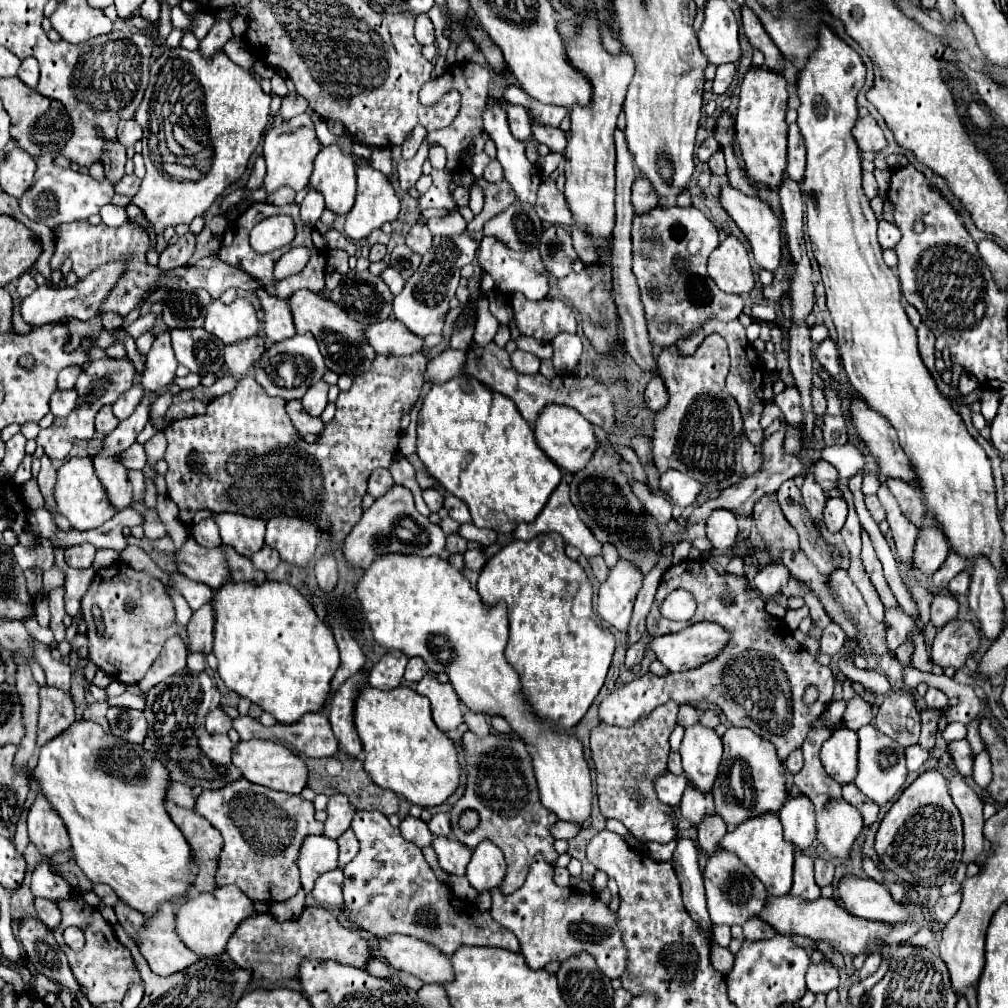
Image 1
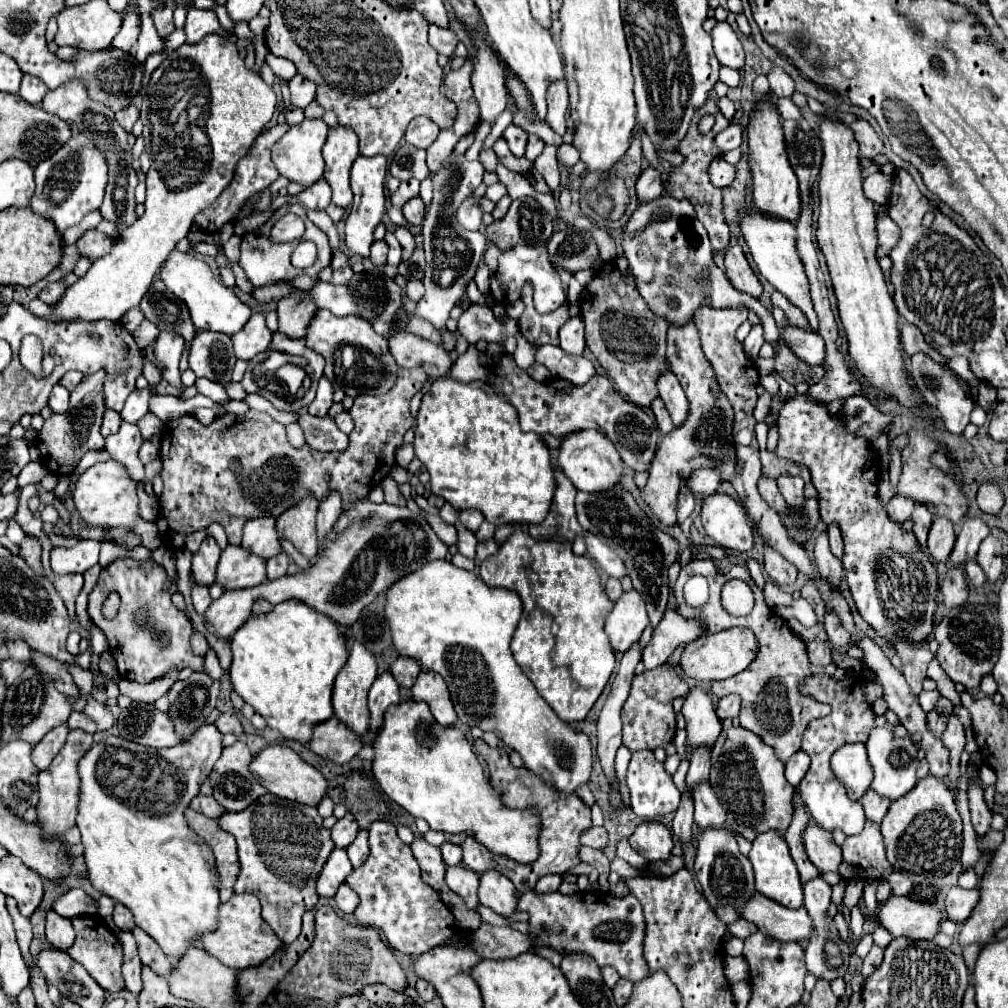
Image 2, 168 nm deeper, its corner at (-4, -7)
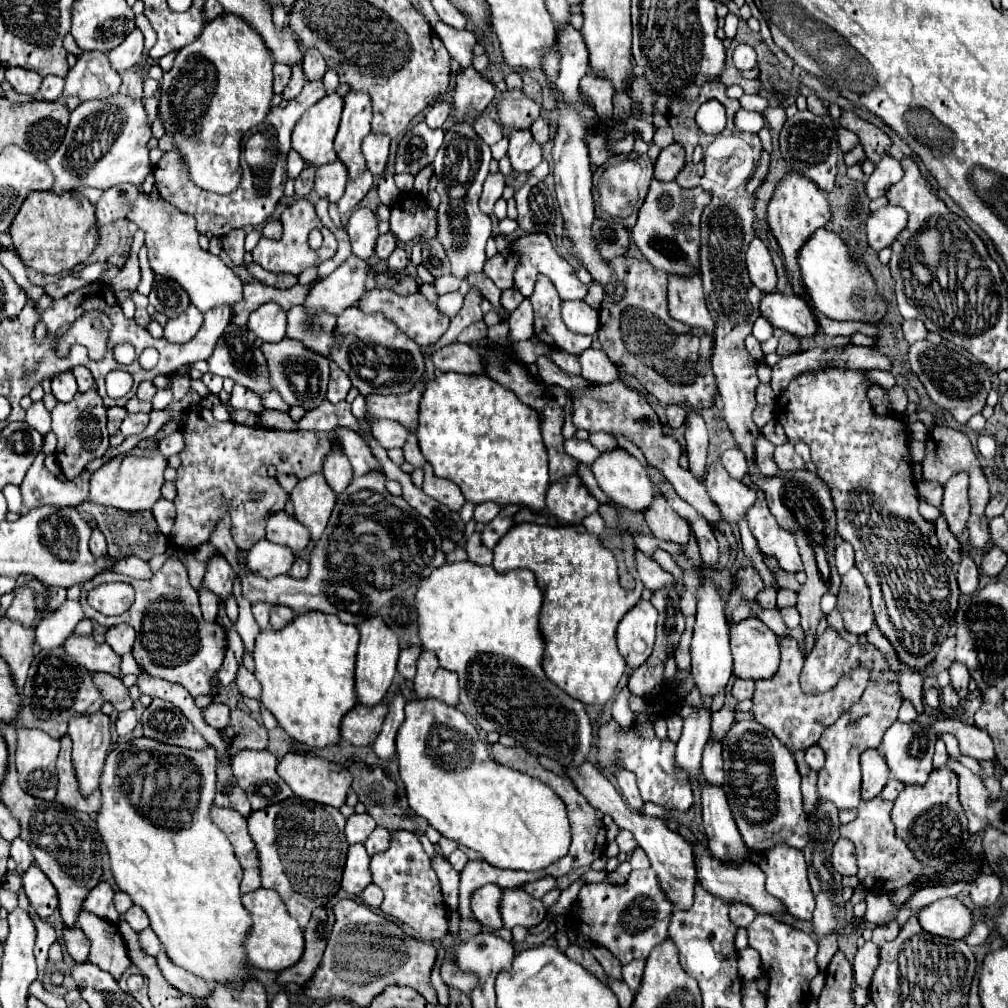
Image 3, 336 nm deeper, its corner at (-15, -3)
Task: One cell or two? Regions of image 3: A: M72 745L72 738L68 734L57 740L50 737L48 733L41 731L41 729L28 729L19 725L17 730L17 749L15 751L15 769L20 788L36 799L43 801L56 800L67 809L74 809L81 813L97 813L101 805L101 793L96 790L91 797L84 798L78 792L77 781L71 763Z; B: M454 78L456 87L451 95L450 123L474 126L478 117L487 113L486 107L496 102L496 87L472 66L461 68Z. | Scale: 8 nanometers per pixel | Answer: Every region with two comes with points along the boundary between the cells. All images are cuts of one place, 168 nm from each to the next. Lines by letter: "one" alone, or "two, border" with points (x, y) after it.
A: two, border (59, 740), (60, 747), (54, 765), (54, 774), (56, 776), (55, 799)
B: one

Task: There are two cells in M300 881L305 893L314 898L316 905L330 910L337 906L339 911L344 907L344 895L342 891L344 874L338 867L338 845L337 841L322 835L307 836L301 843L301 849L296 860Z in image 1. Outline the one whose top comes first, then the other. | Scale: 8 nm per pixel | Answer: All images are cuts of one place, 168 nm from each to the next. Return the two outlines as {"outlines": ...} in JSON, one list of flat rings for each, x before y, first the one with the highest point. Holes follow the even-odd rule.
{"outlines":[[[322,835,305,837,296,863,301,885,308,895,321,874,338,868,337,841]],[[339,867,330,872,324,872,315,880,313,888,310,890,316,905,323,906,330,910,337,906,339,911,344,907,344,895,342,891,344,874]]]}

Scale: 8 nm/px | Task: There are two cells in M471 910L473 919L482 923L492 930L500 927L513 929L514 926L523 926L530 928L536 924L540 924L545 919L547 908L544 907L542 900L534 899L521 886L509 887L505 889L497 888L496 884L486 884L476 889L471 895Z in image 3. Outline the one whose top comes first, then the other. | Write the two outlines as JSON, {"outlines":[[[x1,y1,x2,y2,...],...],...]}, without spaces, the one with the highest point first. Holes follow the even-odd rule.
{"outlines":[[[486,884,471,895,473,919,492,930,499,929,503,922,499,913,499,901,502,891,496,884]],[[521,886,501,889,499,913,503,927,513,929,514,926,530,928,545,919,547,908,542,900,534,899]]]}

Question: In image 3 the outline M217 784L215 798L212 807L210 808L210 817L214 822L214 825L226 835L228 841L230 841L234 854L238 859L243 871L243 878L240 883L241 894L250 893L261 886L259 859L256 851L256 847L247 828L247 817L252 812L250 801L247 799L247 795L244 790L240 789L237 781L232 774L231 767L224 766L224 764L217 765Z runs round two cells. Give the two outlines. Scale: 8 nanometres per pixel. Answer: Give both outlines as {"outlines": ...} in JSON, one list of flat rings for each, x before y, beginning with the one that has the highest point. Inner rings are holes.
{"outlines":[[[220,763,217,765,216,773,217,784,213,805,234,809,242,817,249,817,253,809,245,791,237,784,231,767]],[[212,805,210,817,214,825,226,835,243,871,241,894,250,893,261,886,259,859,247,828,247,818,234,809]]]}

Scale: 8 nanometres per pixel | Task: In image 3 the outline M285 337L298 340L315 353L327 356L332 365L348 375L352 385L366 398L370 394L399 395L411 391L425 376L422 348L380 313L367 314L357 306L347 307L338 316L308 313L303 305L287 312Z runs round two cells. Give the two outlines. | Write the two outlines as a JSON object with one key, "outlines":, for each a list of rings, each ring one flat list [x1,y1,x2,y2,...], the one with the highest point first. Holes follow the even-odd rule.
{"outlines":[[[303,305,291,307,287,312,285,337,298,340,321,356,330,356,331,347,335,345,333,331,337,316,325,313,308,313]],[[357,306,347,307,337,316,333,338,335,338,335,345,331,347,329,360,331,360,332,365,338,366,348,375,352,385,364,398,370,394,399,395,408,393,413,389,415,383,421,381,425,376,427,357,423,356,420,345,412,341,380,313,367,314,360,311]]]}

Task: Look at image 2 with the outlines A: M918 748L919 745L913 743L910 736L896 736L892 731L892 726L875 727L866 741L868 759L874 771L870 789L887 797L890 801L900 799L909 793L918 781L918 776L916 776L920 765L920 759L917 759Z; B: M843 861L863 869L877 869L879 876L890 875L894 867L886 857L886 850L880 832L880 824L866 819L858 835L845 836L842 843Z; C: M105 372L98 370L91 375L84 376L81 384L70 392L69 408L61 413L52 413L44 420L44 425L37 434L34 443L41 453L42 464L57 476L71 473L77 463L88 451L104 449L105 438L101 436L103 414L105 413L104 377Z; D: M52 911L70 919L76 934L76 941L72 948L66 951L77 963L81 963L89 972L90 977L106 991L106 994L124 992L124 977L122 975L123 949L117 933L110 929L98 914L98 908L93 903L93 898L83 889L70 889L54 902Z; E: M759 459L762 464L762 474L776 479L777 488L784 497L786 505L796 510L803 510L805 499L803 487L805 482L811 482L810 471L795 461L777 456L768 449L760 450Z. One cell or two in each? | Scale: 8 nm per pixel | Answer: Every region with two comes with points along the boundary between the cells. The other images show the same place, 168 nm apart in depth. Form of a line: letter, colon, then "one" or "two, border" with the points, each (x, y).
A: one
B: one
C: one
D: two, border (97, 914), (73, 916), (70, 919)
E: two, border (775, 478), (780, 473), (787, 473), (799, 475), (804, 482)

